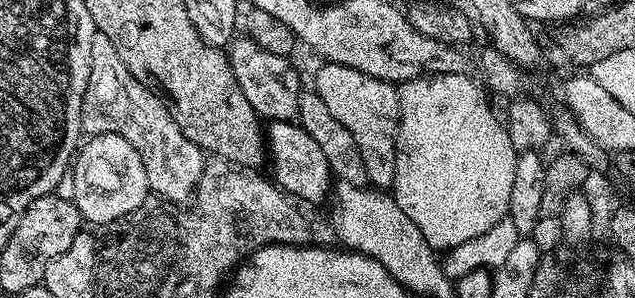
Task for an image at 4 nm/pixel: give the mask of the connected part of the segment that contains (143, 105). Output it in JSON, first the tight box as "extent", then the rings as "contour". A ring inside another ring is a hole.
{"extent":[80,32,204,204],"contour":[[[97,32],[92,36],[90,71],[88,84],[84,88],[80,120],[83,135],[124,136],[124,140],[140,152],[151,195],[159,194],[166,204],[189,203],[193,199],[202,175],[204,151],[187,140],[176,120],[172,120],[166,105],[149,88],[140,84],[132,72],[128,72],[124,60],[120,60],[120,52],[112,48],[112,40]]]}

